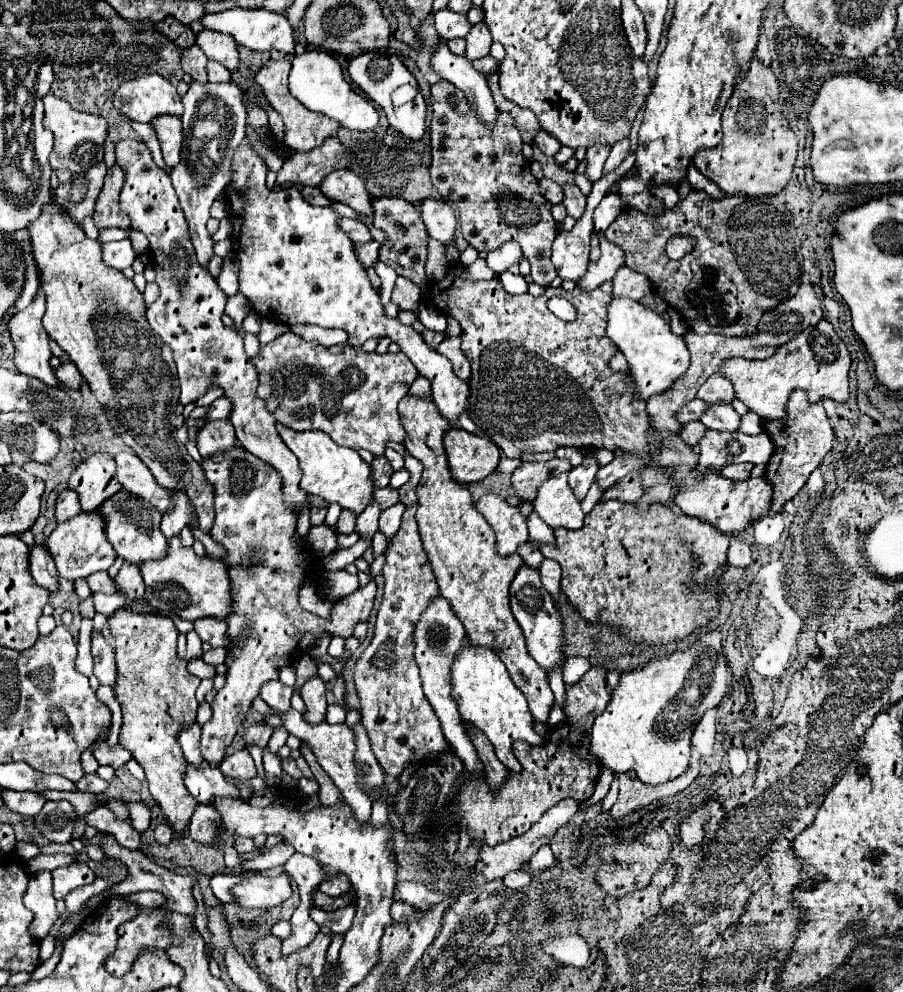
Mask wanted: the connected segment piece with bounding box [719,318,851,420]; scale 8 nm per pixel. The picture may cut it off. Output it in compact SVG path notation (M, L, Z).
M823 318L817 326L803 330L799 336L779 346L775 354L767 360L745 360L745 358L729 358L721 364L719 374L725 376L735 390L735 396L757 416L765 418L783 418L785 404L791 390L805 390L811 402L821 398L831 398L837 402L845 402L849 394L847 372L851 366L851 356L843 340L833 330L833 324Z

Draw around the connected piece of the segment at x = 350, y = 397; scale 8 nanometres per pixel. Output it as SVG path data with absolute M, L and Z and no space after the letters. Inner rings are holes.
M285 332L269 344L263 344L259 354L253 358L253 364L259 374L257 396L265 400L267 408L273 412L279 424L285 424L293 430L321 430L329 434L339 446L353 450L369 450L375 458L383 456L385 442L403 442L403 428L397 414L399 400L407 394L411 382L417 378L417 370L411 360L403 354L377 354L365 352L361 348L351 348L349 344L337 344L325 348L317 342L307 342L293 332Z

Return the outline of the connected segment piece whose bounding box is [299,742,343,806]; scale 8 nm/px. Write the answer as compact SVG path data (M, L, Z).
M301 744L301 756L307 760L309 768L314 775L315 780L319 784L319 799L322 806L334 806L337 802L343 800L343 796L339 789L333 784L327 773L321 768L319 762L315 760L315 754L311 752L309 744Z

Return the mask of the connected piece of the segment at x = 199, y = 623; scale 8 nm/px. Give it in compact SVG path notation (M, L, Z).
M199 618L193 622L195 632L201 636L203 642L209 642L211 648L227 646L227 624L217 618Z

